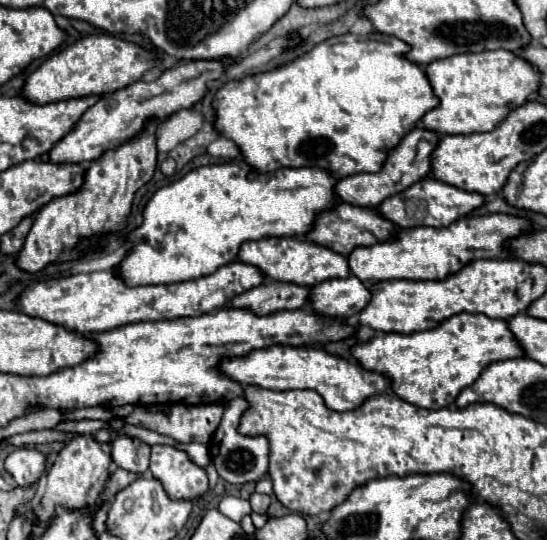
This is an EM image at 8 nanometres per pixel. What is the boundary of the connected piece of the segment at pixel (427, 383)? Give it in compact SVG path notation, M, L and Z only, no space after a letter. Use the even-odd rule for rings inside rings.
M459 313L459 315L453 315L447 321L443 321L439 327L421 331L421 333L409 333L409 335L377 333L367 343L353 347L351 353L365 369L387 375L391 379L393 393L397 393L401 399L405 399L417 407L423 407L423 409L449 407L459 397L459 393L465 387L469 387L471 383L475 383L475 379L479 379L483 369L489 367L493 361L515 359L515 357L525 355L521 343L515 339L513 331L509 329L509 323L503 319L491 319L483 313Z

